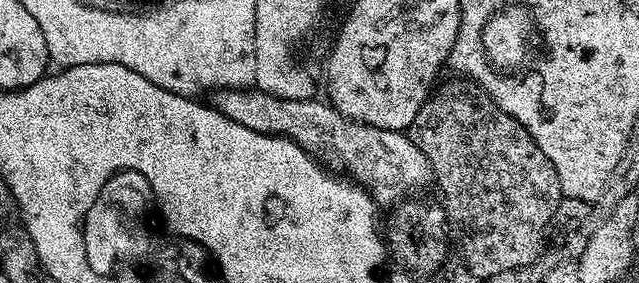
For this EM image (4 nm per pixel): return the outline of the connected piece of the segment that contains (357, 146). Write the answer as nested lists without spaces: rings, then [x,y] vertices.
[[[227,89],[215,91],[211,95],[211,105],[223,117],[231,117],[231,121],[239,121],[239,125],[247,125],[247,129],[255,129],[255,133],[267,133],[268,135],[283,135],[285,138],[295,141],[303,150],[312,155],[314,159],[338,172],[344,173],[354,183],[365,188],[378,205],[396,205],[410,197],[416,196],[425,186],[434,182],[433,170],[427,161],[427,157],[410,141],[408,134],[403,131],[388,131],[372,127],[366,123],[355,123],[353,120],[343,117],[333,108],[333,104],[322,101],[320,98],[312,99],[283,99],[275,97],[266,91],[256,89]]]

